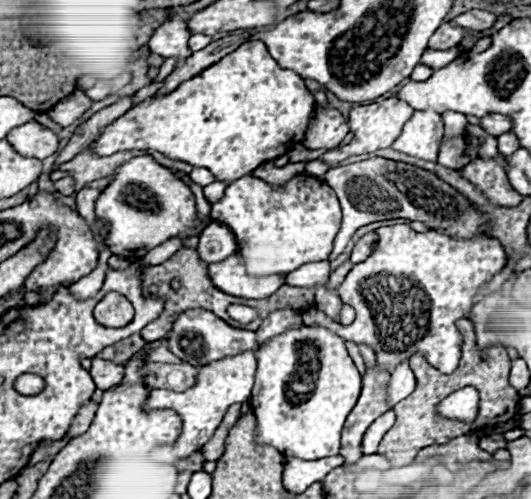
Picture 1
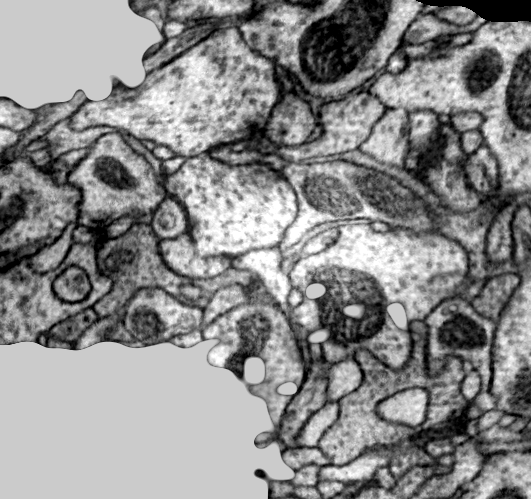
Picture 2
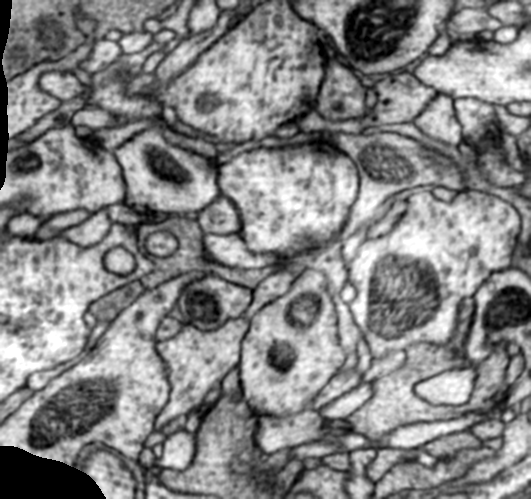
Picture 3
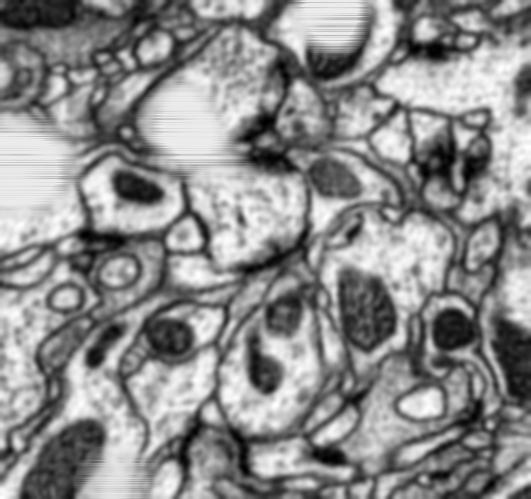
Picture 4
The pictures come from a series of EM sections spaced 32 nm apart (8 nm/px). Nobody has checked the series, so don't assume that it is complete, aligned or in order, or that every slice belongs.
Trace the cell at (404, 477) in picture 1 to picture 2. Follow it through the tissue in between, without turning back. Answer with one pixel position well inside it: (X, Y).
(362, 471)

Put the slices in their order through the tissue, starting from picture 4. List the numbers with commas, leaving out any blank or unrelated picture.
4, 3, 2, 1

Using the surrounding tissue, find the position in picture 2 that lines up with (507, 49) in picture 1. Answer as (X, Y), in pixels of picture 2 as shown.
(484, 45)

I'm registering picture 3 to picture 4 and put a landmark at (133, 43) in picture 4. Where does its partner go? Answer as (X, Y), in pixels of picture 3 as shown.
(184, 13)

